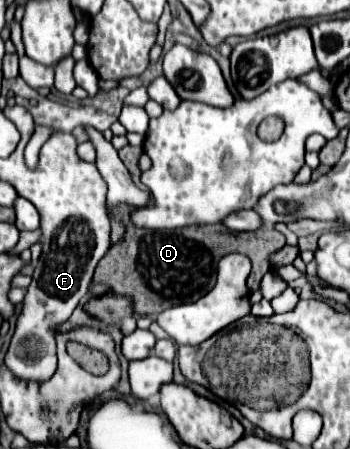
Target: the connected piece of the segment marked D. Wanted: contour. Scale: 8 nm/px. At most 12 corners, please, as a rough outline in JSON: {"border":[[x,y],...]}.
{"border":[[274,225],[140,229],[96,267],[94,283],[140,315],[212,291],[218,261],[252,261],[250,293],[286,245]]}

